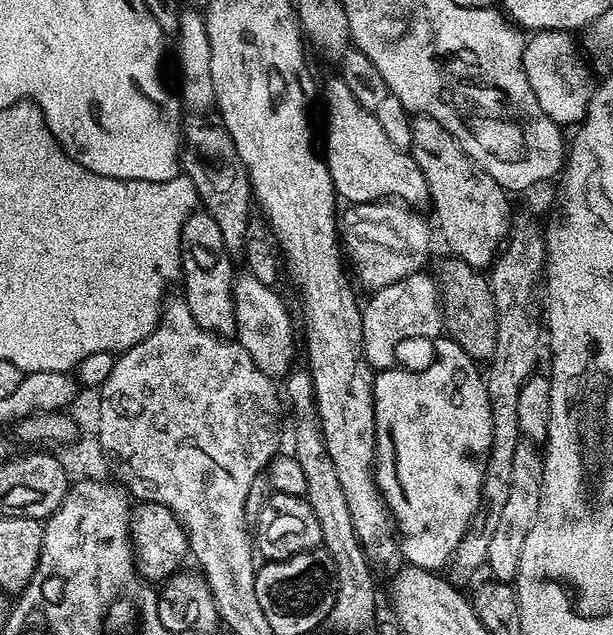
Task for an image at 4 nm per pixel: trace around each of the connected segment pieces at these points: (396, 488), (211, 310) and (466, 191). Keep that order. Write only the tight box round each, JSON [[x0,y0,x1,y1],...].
[[374,338,492,573],[180,210,236,338],[410,114,514,270]]

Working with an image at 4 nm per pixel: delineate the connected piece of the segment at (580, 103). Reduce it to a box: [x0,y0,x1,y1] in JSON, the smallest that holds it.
[524,28,594,126]

